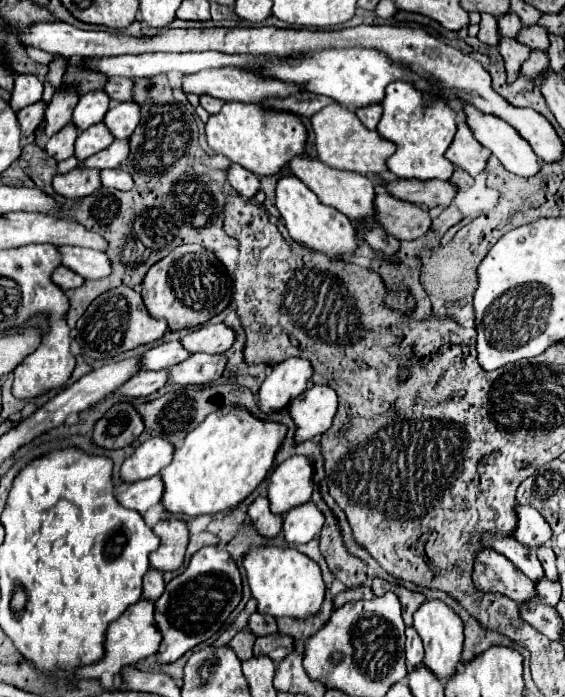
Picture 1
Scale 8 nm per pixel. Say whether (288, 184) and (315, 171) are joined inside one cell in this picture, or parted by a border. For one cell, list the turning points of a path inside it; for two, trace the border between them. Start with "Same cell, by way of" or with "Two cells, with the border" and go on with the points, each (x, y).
Two cells, with the border (291, 172), (294, 176), (300, 178), (324, 204), (337, 208), (352, 221)

